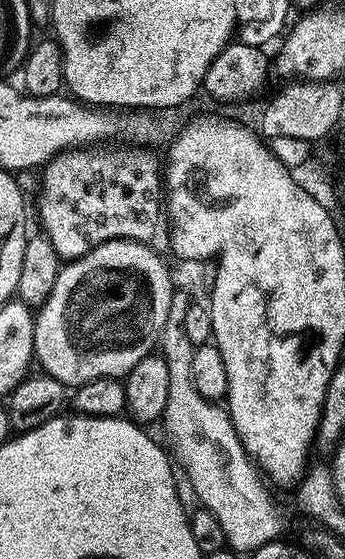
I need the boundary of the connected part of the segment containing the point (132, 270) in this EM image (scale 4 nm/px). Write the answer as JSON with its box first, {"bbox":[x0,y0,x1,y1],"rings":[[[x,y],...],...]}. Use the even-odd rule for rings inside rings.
{"bbox":[33,239,175,387],"rings":[[[122,239],[120,241],[108,241],[91,251],[87,251],[81,257],[74,257],[66,260],[57,272],[55,285],[51,287],[51,293],[47,299],[36,310],[33,326],[35,335],[33,336],[33,352],[36,364],[41,364],[46,374],[55,379],[59,379],[66,387],[76,387],[85,385],[88,381],[103,379],[104,377],[124,378],[130,373],[136,364],[145,356],[154,352],[155,346],[161,340],[161,333],[164,331],[165,324],[171,319],[173,312],[173,299],[175,296],[175,284],[169,278],[169,269],[165,266],[165,261],[152,249],[152,244],[144,241],[134,241],[132,239]]]}

